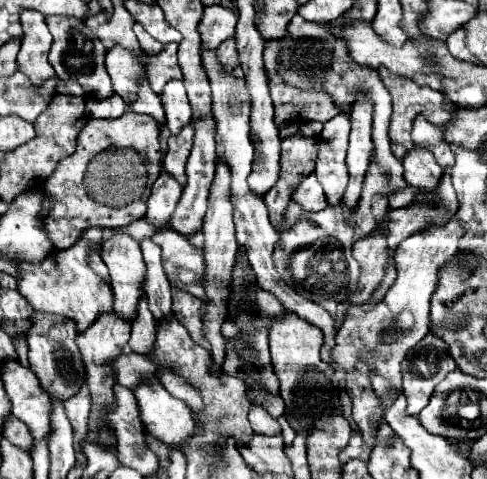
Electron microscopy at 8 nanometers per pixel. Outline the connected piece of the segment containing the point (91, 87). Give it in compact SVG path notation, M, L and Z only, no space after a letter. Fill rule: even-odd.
M47 16L45 22L53 36L49 62L55 68L59 80L79 82L85 90L85 96L89 98L109 98L109 94L113 94L113 86L105 70L105 48L97 38L93 38L93 32L85 26L85 22L79 18L63 18L63 16Z

